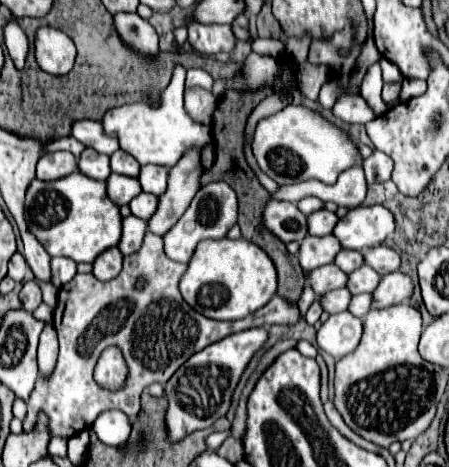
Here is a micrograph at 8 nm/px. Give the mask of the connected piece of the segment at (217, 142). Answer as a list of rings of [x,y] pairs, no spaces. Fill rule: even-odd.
[[[228,90],[220,100],[218,100],[218,108],[214,112],[214,148],[216,148],[216,162],[214,162],[214,178],[218,180],[218,174],[224,174],[224,180],[236,190],[238,194],[238,226],[242,232],[244,240],[250,240],[252,244],[258,244],[274,262],[276,272],[278,272],[278,296],[286,296],[286,300],[290,300],[292,304],[298,302],[302,288],[306,284],[304,280],[304,272],[296,272],[290,264],[288,258],[288,250],[286,244],[280,242],[274,234],[270,234],[264,226],[262,226],[262,208],[264,204],[270,200],[268,190],[264,190],[260,186],[260,182],[256,180],[254,172],[250,170],[250,166],[244,160],[244,152],[242,152],[242,130],[244,130],[244,122],[248,118],[248,114],[252,112],[252,108],[266,96],[270,96],[270,90],[262,90],[262,92],[236,92],[236,90]]]

